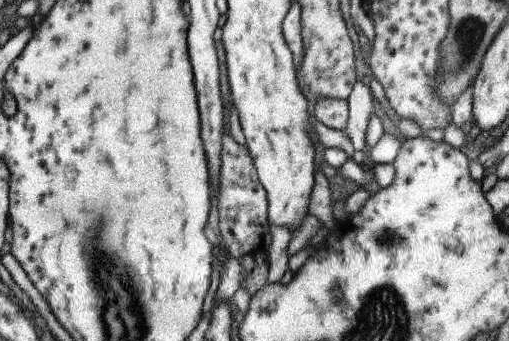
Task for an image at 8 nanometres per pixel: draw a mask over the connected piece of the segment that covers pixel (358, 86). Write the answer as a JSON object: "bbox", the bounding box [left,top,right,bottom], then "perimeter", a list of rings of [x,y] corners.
{"bbox":[342,82,373,151],"perimeter":[[[361,82],[352,85],[350,94],[346,97],[348,118],[342,132],[351,142],[355,151],[361,151],[364,146],[365,130],[369,116],[373,113],[373,99],[367,86]]]}

